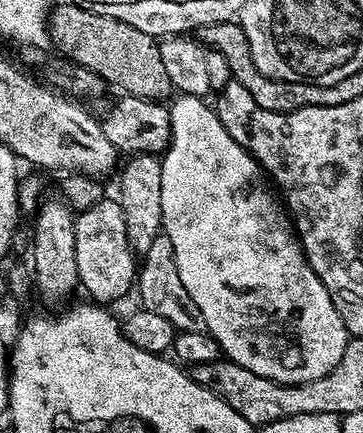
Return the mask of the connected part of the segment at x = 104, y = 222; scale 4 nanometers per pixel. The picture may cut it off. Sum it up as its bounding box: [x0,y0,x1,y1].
[75,198,137,306]

